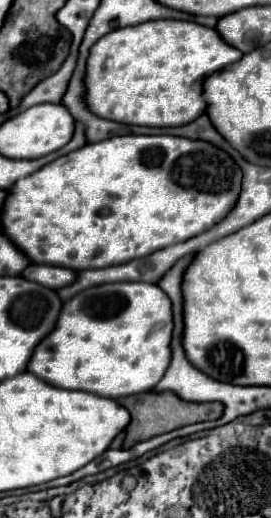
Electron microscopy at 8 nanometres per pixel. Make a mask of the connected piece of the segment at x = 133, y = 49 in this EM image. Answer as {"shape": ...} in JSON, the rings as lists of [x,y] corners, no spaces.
{"shape":[[[153,20],[143,22],[129,28],[119,28],[105,34],[97,40],[87,58],[85,70],[85,104],[99,118],[109,118],[121,124],[135,126],[183,126],[193,122],[197,116],[205,112],[205,100],[201,96],[201,88],[207,76],[233,64],[243,54],[223,42],[223,38],[213,28],[199,26],[195,22],[179,22],[179,20]]]}

